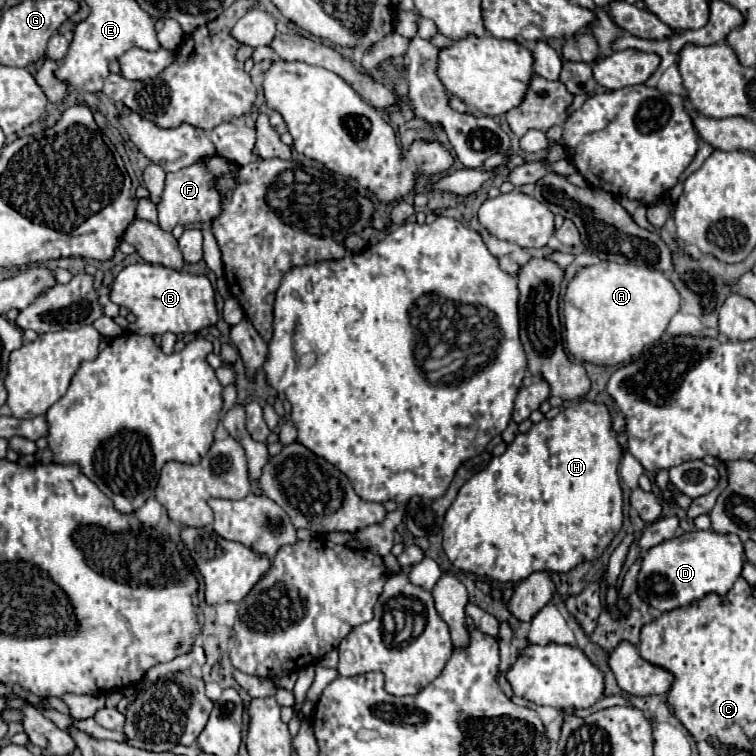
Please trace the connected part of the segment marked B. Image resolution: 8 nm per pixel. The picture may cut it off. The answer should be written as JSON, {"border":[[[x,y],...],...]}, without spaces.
{"border":[[[148,262],[130,264],[118,272],[108,290],[114,304],[128,308],[136,316],[136,322],[128,325],[128,330],[135,334],[192,334],[218,322],[214,288],[210,280],[200,274],[178,272]]]}

